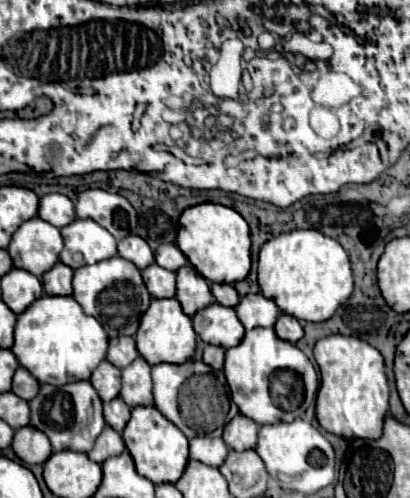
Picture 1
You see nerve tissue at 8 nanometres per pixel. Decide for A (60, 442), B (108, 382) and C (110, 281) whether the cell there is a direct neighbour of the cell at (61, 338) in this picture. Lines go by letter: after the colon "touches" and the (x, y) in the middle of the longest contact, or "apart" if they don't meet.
A: touches (64, 384)
B: touches (96, 367)
C: touches (91, 315)

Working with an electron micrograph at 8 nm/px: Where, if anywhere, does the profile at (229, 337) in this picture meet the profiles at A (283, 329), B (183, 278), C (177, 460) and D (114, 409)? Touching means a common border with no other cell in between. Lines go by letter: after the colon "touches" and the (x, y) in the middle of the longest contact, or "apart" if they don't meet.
A: apart
B: touches (202, 308)
C: apart
D: apart

